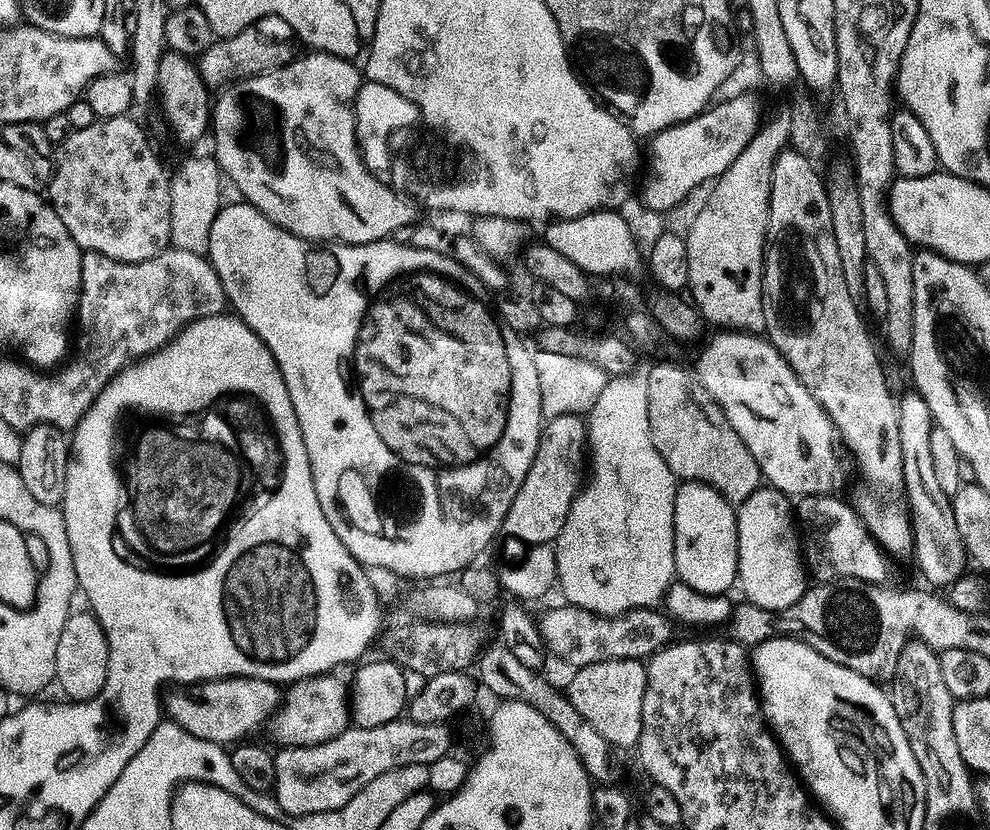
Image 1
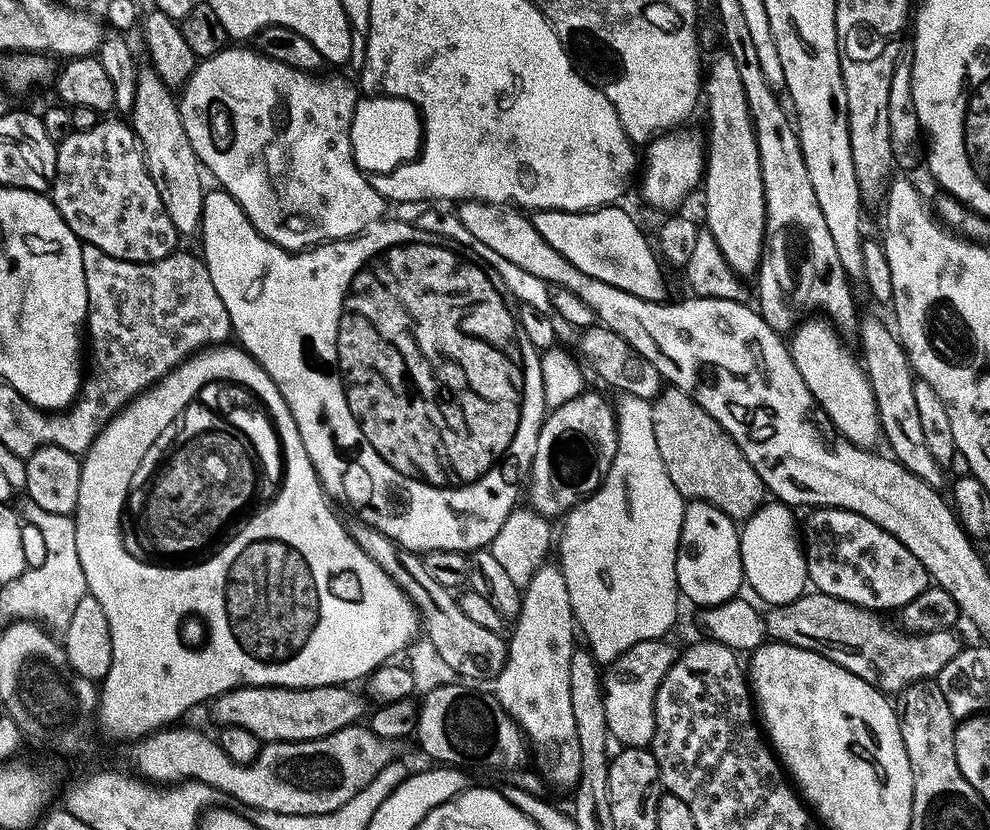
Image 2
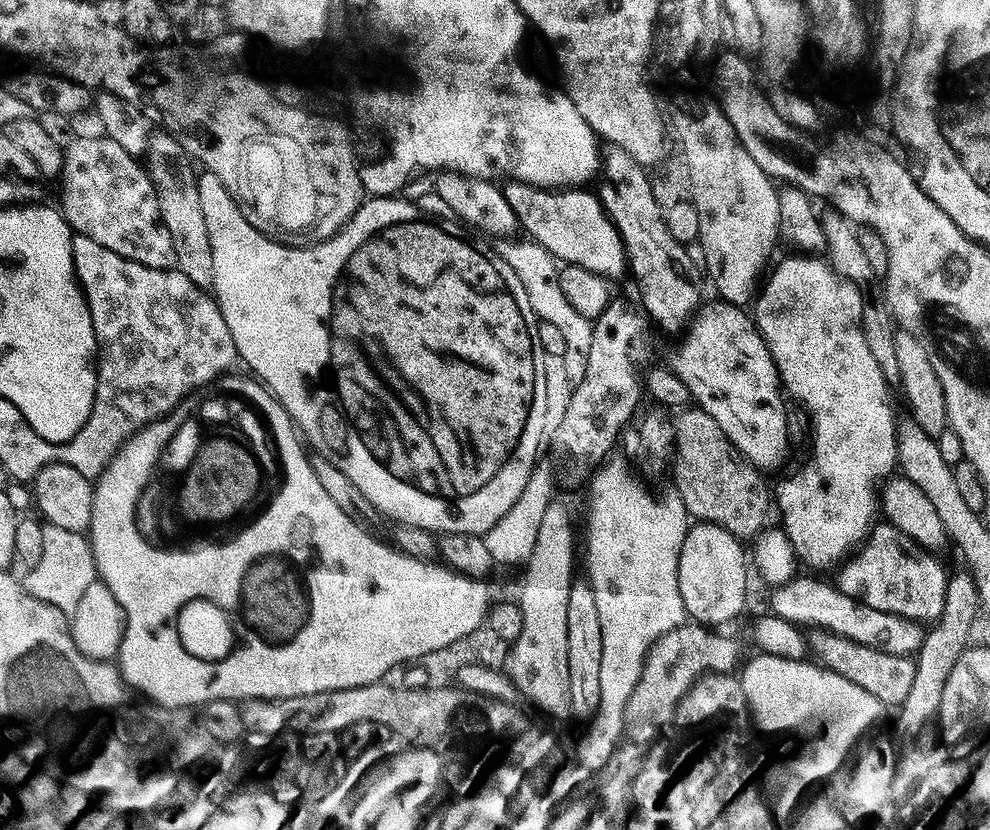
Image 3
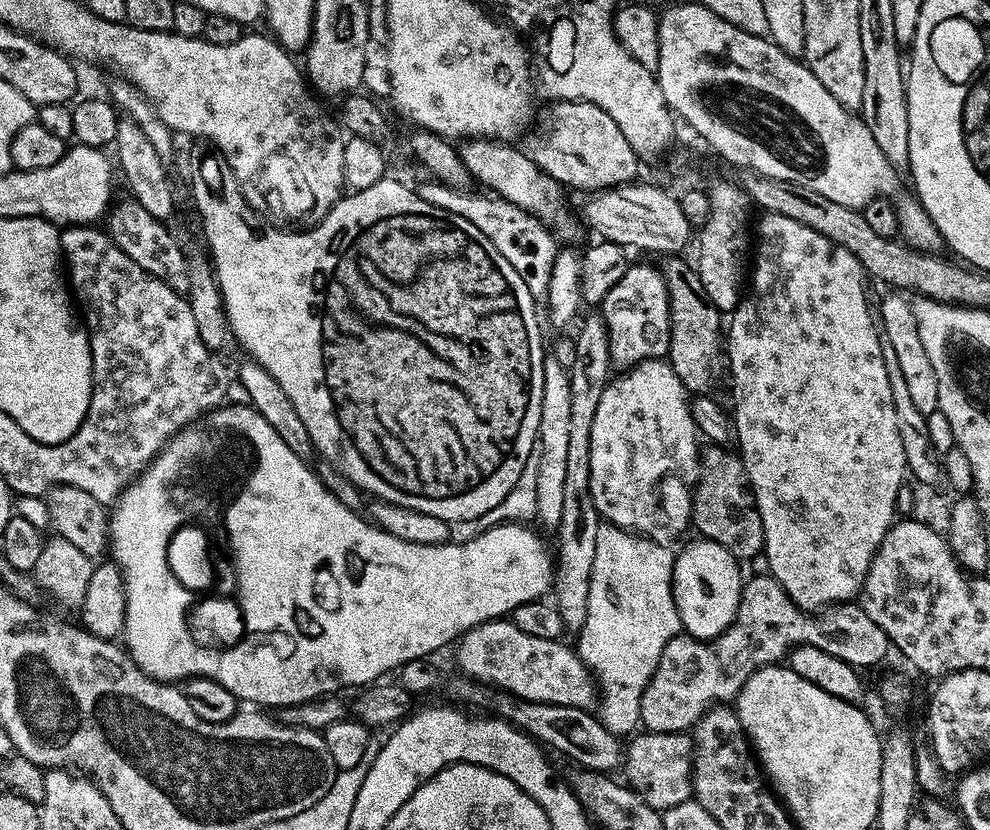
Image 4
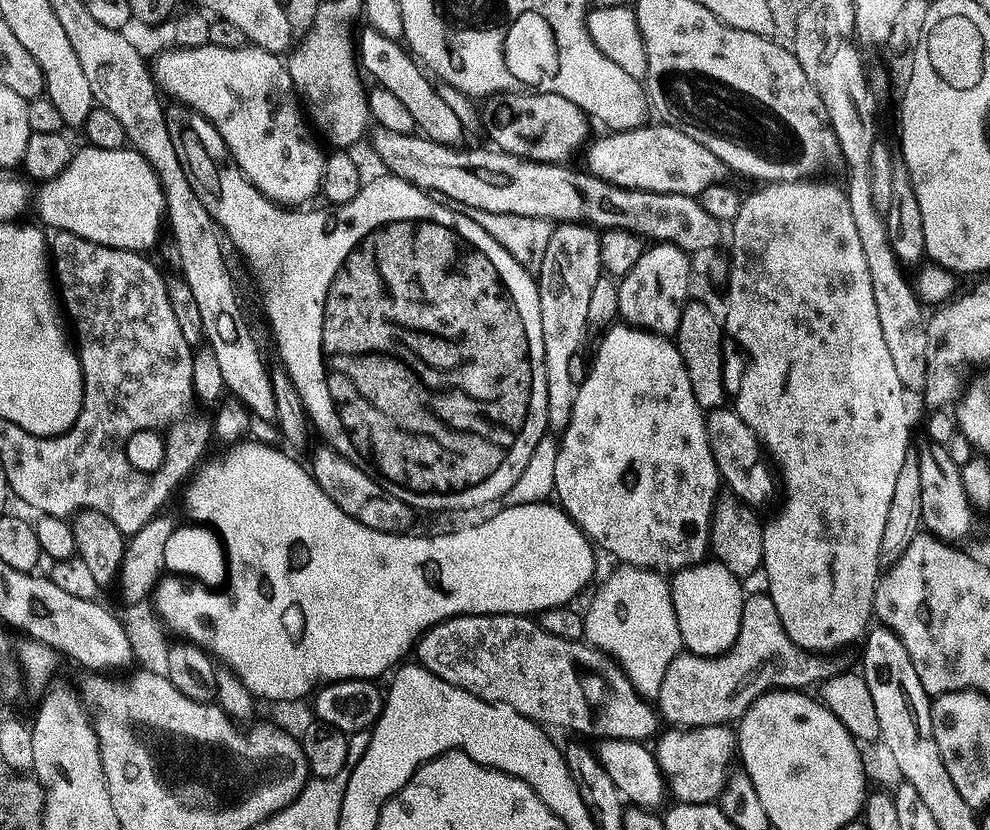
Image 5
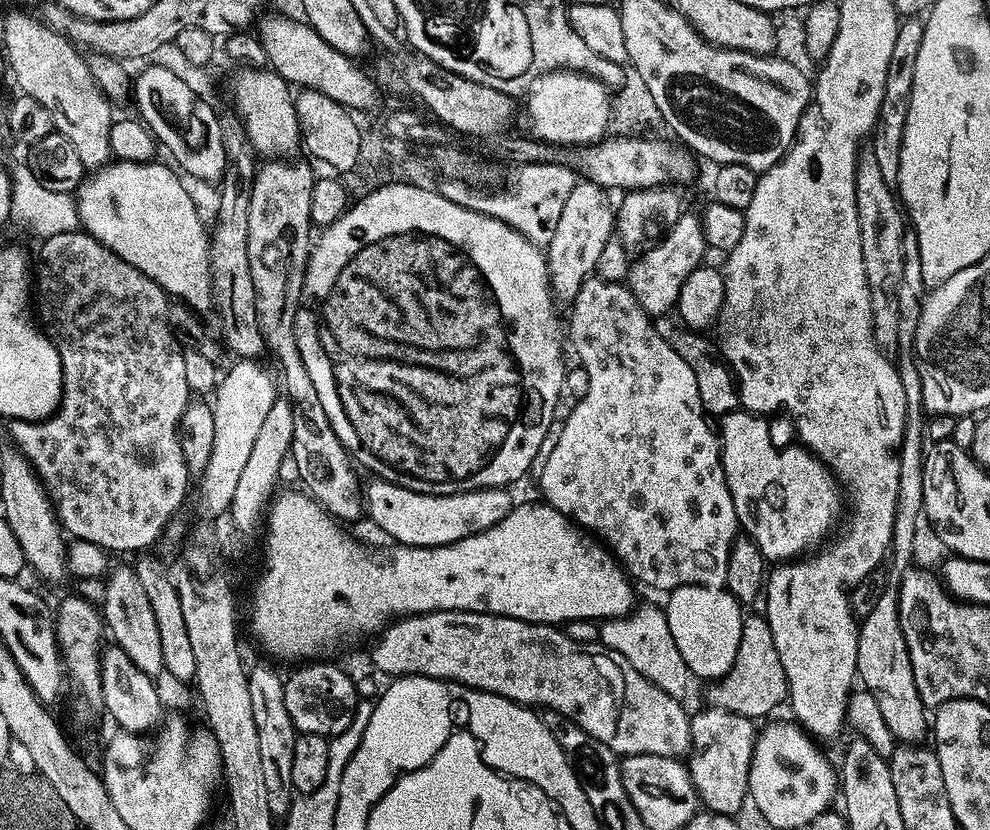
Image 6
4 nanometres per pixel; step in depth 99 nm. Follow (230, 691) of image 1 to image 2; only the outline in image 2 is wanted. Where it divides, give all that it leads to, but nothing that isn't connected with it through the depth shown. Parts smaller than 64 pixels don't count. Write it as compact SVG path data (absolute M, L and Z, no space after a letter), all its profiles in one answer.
M337 686L334 688L235 688L215 701L217 725L226 728L250 730L265 745L269 744L301 744L314 742L322 738L330 738L347 728L357 727L360 720L369 715L370 709L364 700L351 687Z

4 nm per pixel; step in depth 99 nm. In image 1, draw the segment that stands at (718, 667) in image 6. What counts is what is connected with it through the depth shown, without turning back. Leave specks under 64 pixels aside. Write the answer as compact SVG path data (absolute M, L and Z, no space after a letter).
M684 482L676 489L675 505L675 544L676 544L676 574L679 583L692 588L699 596L728 596L731 588L738 584L738 573L740 571L740 533L738 531L738 516L734 511L733 505L729 504L715 488L708 484L698 484L695 482Z

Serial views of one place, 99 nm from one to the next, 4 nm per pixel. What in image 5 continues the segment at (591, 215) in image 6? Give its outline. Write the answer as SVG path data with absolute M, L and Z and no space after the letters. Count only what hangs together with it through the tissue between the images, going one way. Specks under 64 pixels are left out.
M561 224L553 231L546 259L538 273L542 306L542 338L546 346L546 394L548 426L553 433L563 434L570 426L578 380L572 377L572 363L590 331L590 301L594 286L604 272L601 233L587 224Z

